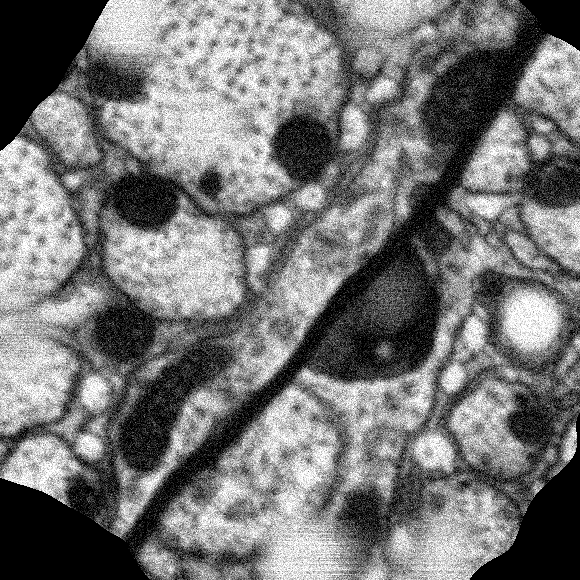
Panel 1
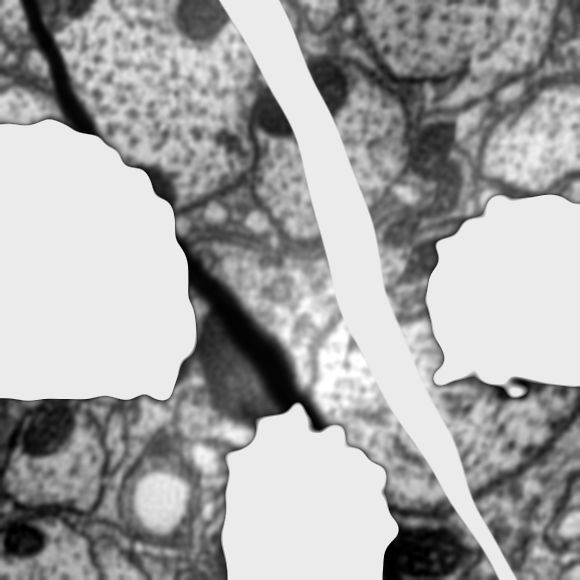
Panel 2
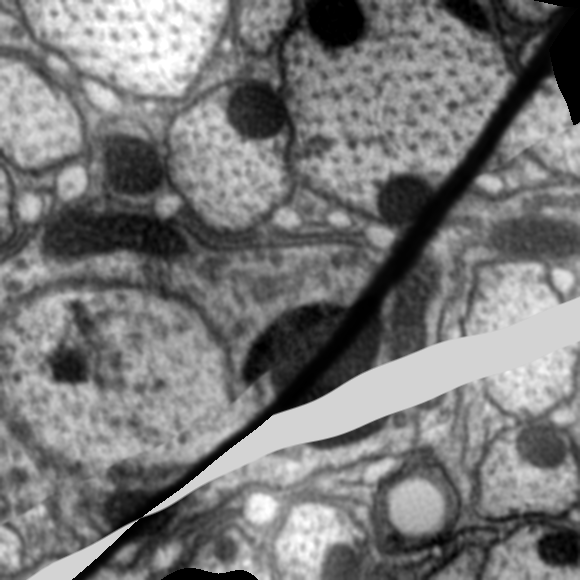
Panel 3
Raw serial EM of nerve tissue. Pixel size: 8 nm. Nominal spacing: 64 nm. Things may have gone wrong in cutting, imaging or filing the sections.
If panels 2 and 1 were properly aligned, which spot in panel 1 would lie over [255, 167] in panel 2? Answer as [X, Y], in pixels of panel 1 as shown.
[216, 221]

